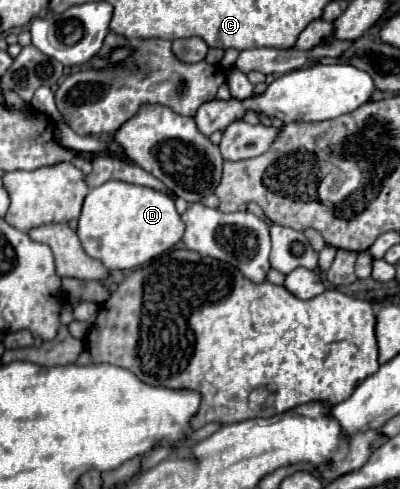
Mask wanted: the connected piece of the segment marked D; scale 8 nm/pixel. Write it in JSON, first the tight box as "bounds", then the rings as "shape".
{"bounds":[77,181,185,271],"shape":[[[107,181],[93,187],[85,197],[77,237],[89,257],[99,259],[109,271],[133,269],[173,247],[183,237],[185,225],[175,209],[173,197],[149,187],[123,181]]]}

